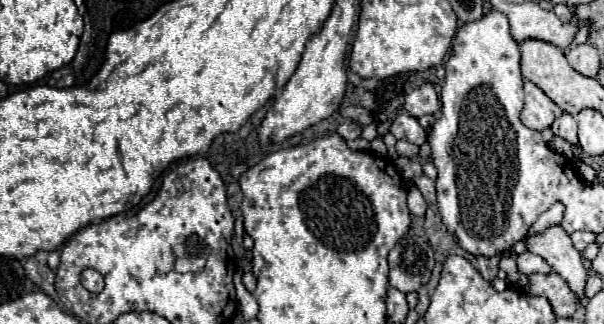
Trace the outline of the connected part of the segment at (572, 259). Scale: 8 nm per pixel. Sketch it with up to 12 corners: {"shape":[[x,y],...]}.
{"shape":[[562,226],[526,238],[582,300],[588,272]]}

